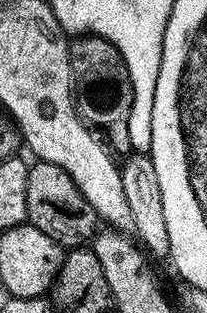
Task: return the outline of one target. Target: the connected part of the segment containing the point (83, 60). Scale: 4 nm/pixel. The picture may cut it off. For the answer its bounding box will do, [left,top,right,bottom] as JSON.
[71,34,133,155]

